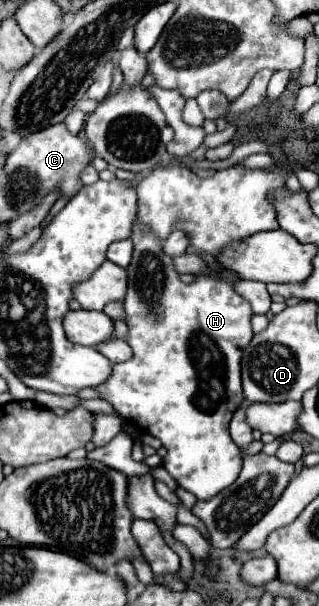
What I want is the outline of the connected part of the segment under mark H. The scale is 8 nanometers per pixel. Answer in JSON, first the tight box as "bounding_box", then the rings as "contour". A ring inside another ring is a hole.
{"bounding_box":[97,225,253,499],"contour":[[[133,225],[131,239],[135,251],[133,261],[127,267],[129,289],[125,297],[125,311],[129,327],[127,343],[133,349],[133,359],[127,363],[117,363],[113,367],[113,375],[99,385],[97,391],[117,409],[117,413],[163,443],[167,449],[163,467],[177,481],[177,485],[191,491],[197,499],[211,499],[229,487],[241,471],[241,449],[229,435],[229,421],[243,401],[241,355],[253,337],[253,311],[249,301],[235,291],[233,283],[239,281],[239,277],[233,271],[217,269],[213,271],[217,277],[199,273],[193,283],[185,285],[173,269],[173,261],[169,257],[151,257],[143,263],[143,249],[161,249],[161,241],[157,241],[153,233],[141,233],[141,229]]]}

